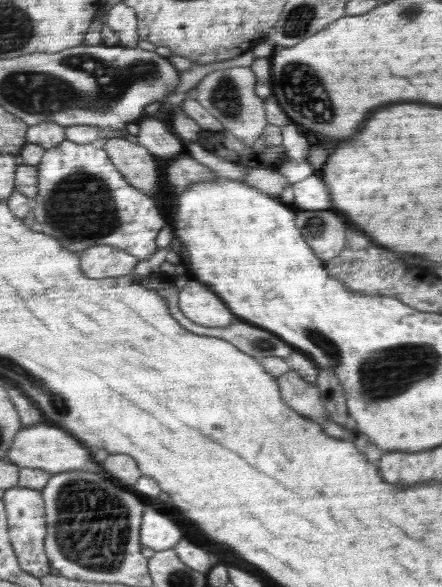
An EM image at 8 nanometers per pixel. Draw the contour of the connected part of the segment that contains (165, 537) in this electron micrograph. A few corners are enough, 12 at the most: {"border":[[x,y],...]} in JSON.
{"border":[[153,507],[144,511],[141,546],[174,548],[181,529]]}

